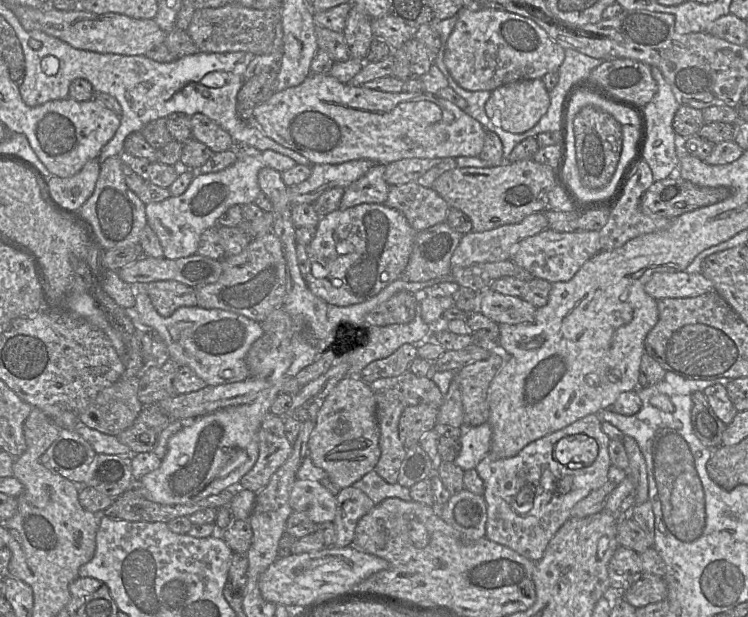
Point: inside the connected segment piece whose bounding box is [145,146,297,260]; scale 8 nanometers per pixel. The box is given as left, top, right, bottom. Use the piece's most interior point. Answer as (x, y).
(178, 222)

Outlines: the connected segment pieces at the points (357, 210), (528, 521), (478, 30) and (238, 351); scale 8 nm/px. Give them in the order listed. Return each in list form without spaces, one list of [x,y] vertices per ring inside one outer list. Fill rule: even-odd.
[[[363,203],[345,210],[337,209],[320,217],[315,235],[306,246],[308,260],[304,280],[312,293],[329,305],[362,303],[402,275],[409,262],[416,234],[399,210],[385,204]]]
[[[589,414],[572,424],[554,431],[526,445],[519,453],[509,458],[496,458],[487,454],[476,466],[476,471],[484,482],[484,500],[487,505],[486,537],[507,546],[520,555],[538,562],[559,528],[571,517],[572,508],[592,491],[606,484],[611,464],[608,446],[610,438],[602,430],[602,419],[598,414]],[[586,434],[594,438],[599,447],[595,461],[582,468],[570,468],[554,458],[554,450],[559,441],[567,436]]]
[[[463,7],[459,10],[457,16],[458,17],[455,27],[446,42],[446,48],[444,52],[444,64],[454,81],[465,90],[493,91],[494,89],[511,82],[538,78],[541,79],[546,73],[551,71],[557,71],[565,58],[565,49],[563,49],[559,44],[552,40],[536,22],[516,13],[485,7],[478,11],[472,11],[466,7]]]
[[[135,290],[134,307],[141,322],[155,330],[165,342],[170,359],[174,360],[179,366],[188,366],[206,385],[229,384],[250,377],[245,358],[252,344],[263,334],[261,323],[233,312],[221,309],[204,309],[199,306],[180,307],[171,316],[163,317],[156,311],[147,293],[140,290]]]

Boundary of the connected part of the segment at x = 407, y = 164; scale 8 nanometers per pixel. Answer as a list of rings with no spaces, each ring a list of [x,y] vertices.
[[[405,158],[386,165],[384,179],[389,186],[417,182],[428,170],[441,162],[440,158]]]

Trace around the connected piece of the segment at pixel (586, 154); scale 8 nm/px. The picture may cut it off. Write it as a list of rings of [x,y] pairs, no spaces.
[[[594,106],[582,108],[575,116],[573,125],[580,181],[587,188],[602,188],[613,177],[620,159],[623,142],[622,125],[611,114]]]

